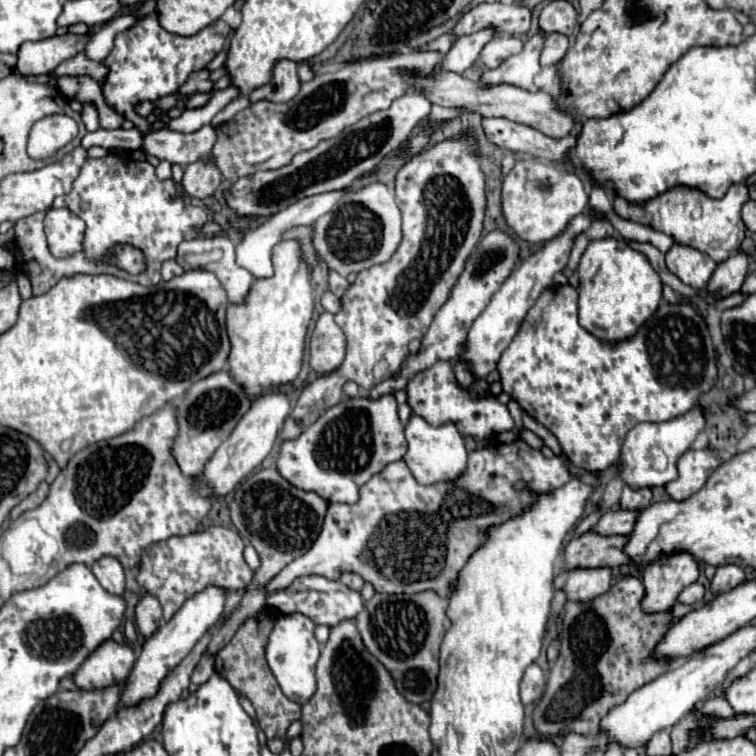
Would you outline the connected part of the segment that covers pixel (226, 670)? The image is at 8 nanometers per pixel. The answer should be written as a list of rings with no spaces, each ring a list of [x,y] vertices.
[[[265,607],[257,617],[249,617],[235,633],[235,637],[215,655],[215,669],[221,677],[225,677],[235,691],[245,695],[251,705],[255,707],[259,727],[267,735],[267,739],[283,739],[287,727],[301,719],[301,707],[287,697],[283,697],[283,691],[279,689],[277,679],[273,677],[267,661],[265,661],[265,647],[269,641],[269,633],[275,625],[277,611],[271,607]]]

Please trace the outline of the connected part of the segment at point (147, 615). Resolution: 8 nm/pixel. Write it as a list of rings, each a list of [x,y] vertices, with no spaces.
[[[143,595],[135,607],[135,621],[137,621],[137,629],[141,631],[141,635],[149,637],[157,631],[159,621],[161,621],[161,603],[157,597],[153,595]]]

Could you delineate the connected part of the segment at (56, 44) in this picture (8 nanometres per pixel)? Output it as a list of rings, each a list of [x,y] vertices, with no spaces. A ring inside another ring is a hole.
[[[65,33],[43,41],[35,41],[35,43],[27,41],[21,45],[17,53],[19,57],[17,71],[29,77],[51,73],[53,69],[57,69],[59,63],[75,57],[77,53],[83,53],[89,39],[91,39],[89,33],[83,33],[83,35]]]

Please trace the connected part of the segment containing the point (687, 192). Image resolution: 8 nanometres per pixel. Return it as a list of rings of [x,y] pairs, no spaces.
[[[743,183],[731,185],[723,199],[711,199],[697,189],[675,187],[659,197],[655,197],[653,201],[647,201],[645,207],[631,205],[625,199],[613,195],[613,207],[619,217],[637,221],[641,225],[649,225],[657,231],[663,231],[663,233],[675,237],[675,241],[679,245],[707,253],[717,263],[725,261],[733,251],[737,251],[745,237],[745,225],[741,221],[741,205],[745,201],[749,201],[749,191],[747,191],[747,185],[743,185]]]

